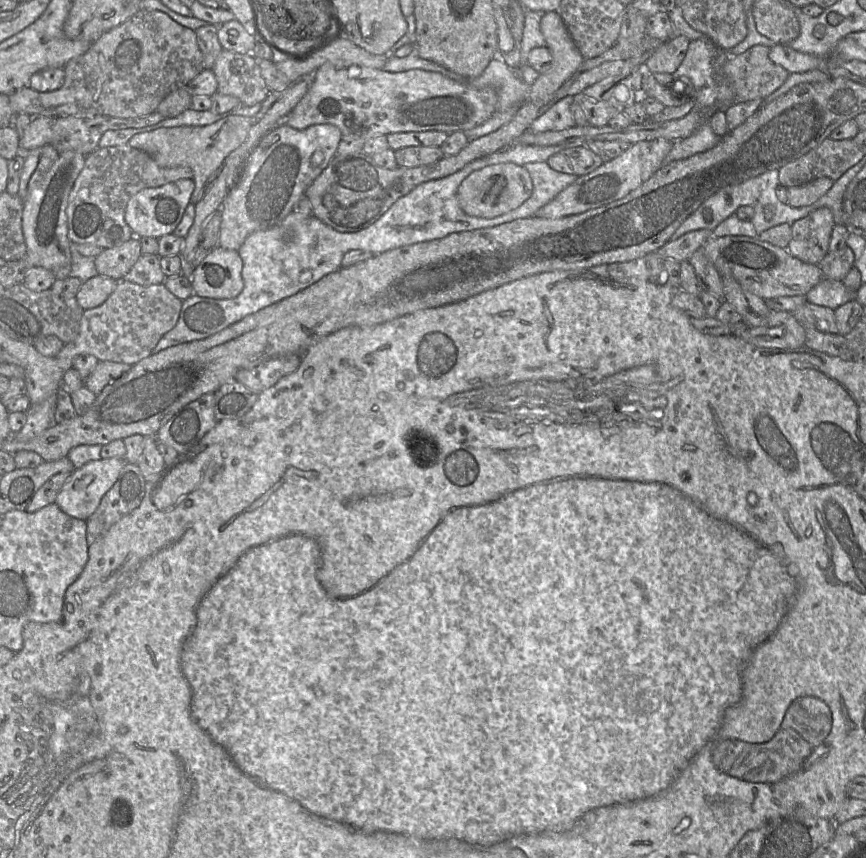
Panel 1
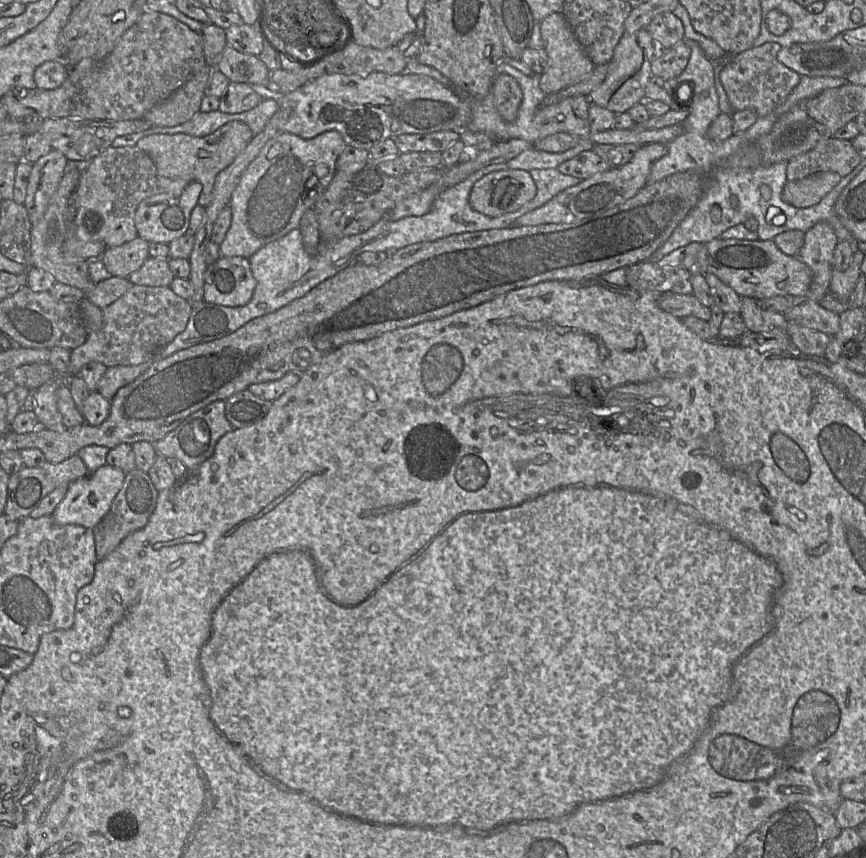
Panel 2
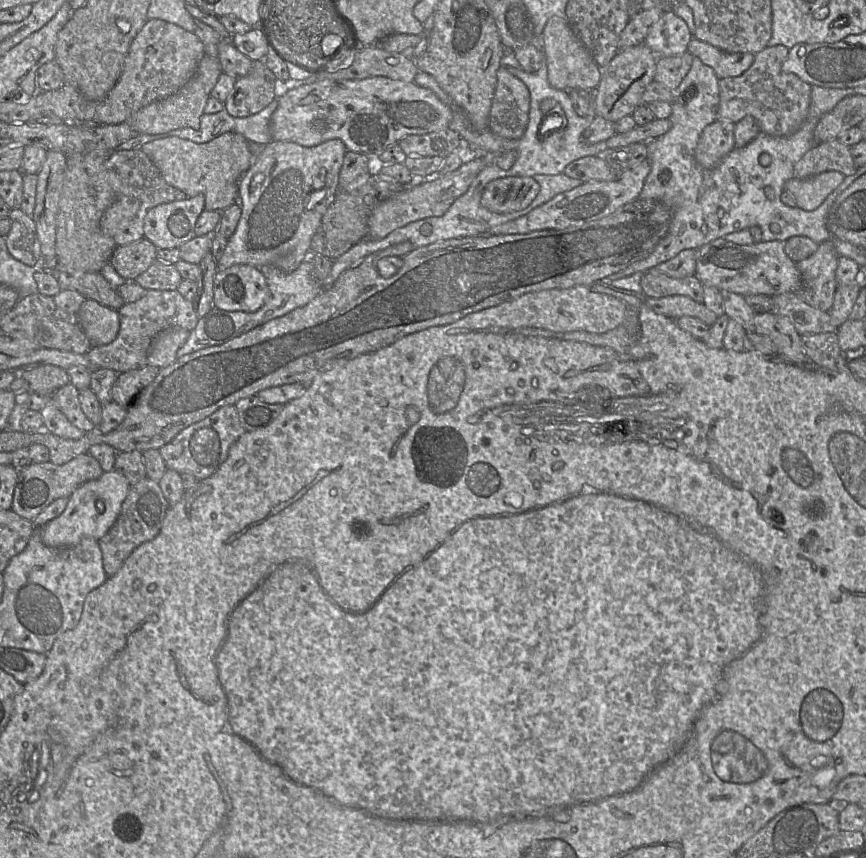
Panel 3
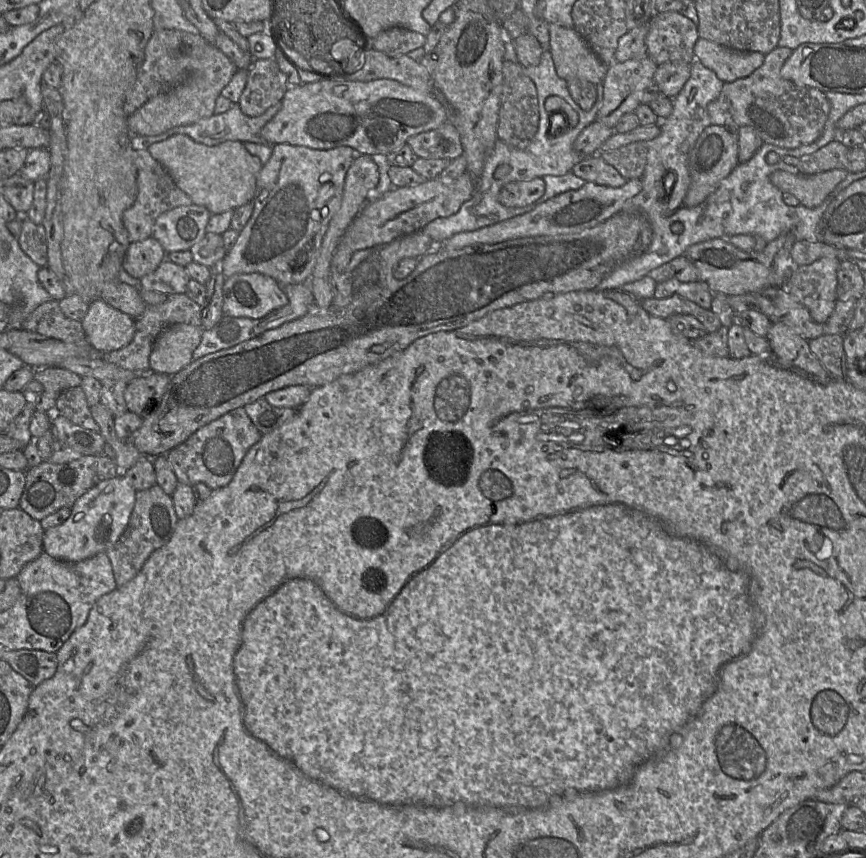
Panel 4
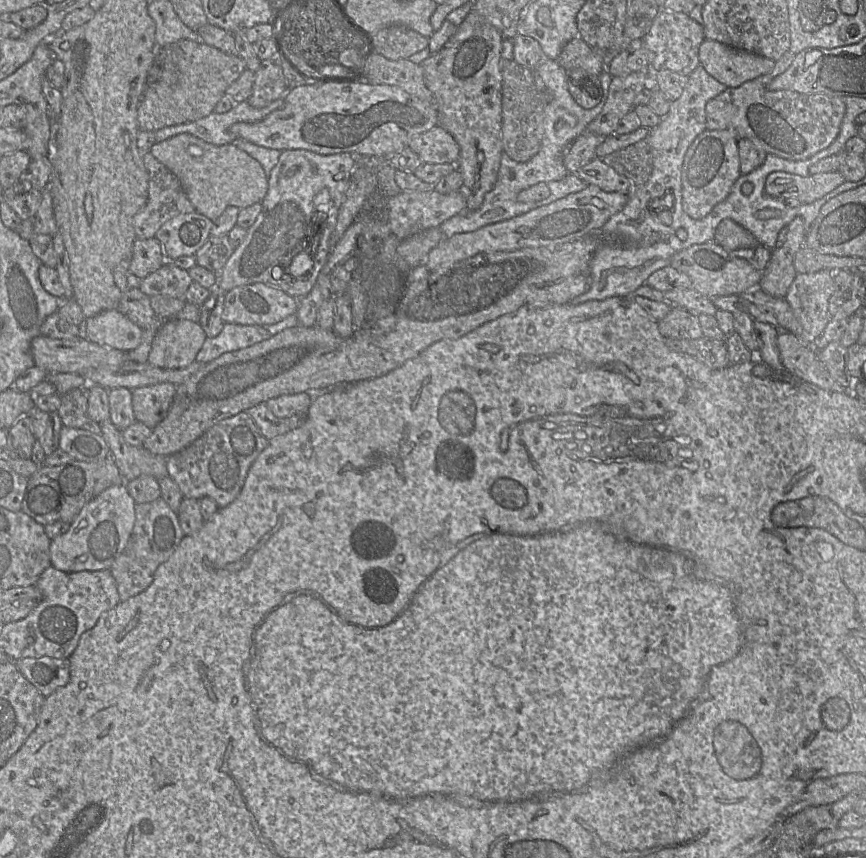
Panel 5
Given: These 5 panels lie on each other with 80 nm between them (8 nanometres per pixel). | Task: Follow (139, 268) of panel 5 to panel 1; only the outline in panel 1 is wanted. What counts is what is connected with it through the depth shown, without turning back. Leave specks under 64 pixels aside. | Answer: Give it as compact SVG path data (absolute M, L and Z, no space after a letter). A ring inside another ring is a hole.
M135 235L119 246L104 249L94 258L99 275L122 279L142 255L141 243Z

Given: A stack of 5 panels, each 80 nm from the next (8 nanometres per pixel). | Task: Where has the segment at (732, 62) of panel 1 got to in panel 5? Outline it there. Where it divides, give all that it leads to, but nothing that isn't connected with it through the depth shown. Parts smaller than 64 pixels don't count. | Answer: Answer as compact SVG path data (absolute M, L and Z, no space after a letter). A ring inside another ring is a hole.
M787 51L775 61L773 70L736 88L727 89L706 104L706 129L727 130L737 139L749 139L767 154L800 161L806 160L830 146L837 138L843 122L846 105L843 97L814 93L803 94L793 90L768 90L767 84L783 73L794 61L795 54Z

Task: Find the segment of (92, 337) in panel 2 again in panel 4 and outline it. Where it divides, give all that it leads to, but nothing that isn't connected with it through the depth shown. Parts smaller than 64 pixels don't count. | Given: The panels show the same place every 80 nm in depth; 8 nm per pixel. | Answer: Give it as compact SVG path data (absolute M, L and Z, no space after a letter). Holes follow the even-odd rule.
M168 294L164 302L157 305L147 305L143 314L134 319L134 337L127 346L118 350L102 353L102 359L133 372L147 372L150 369L149 355L159 334L167 327L179 323L202 326L201 310L202 304L194 302L185 294Z

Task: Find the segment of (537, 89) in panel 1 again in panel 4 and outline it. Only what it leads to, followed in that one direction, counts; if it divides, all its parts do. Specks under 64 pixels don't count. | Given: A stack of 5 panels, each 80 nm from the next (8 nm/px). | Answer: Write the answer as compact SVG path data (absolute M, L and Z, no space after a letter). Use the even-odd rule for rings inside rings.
M550 23L550 47L557 75L564 79L585 79L595 85L602 83L607 66L591 50L574 28Z

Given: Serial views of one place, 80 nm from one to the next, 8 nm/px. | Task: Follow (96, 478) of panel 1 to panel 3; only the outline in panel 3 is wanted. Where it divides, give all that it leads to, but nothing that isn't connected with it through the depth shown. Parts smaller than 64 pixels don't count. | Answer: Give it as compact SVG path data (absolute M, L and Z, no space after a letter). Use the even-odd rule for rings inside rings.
M115 469L105 471L98 479L85 482L68 498L60 516L38 528L42 542L48 547L60 548L76 545L84 537L99 540L116 522L129 486L127 478Z

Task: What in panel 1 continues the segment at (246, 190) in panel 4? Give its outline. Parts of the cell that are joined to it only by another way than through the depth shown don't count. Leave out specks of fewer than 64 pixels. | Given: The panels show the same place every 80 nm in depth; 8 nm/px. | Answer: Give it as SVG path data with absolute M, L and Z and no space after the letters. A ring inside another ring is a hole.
M225 114L218 121L206 126L159 128L139 133L129 140L128 145L146 152L161 167L186 166L191 168L195 183L191 203L196 204L203 197L207 179L223 164L231 152L245 142L253 124L254 118Z

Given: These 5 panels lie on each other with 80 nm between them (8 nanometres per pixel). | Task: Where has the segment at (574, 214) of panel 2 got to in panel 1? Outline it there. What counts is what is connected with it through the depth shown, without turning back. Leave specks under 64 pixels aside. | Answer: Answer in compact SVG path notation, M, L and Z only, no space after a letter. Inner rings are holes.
M665 138L633 143L616 158L604 162L588 174L578 176L574 183L563 189L554 199L537 210L534 215L549 219L562 218L619 200L646 182L664 164L672 146L673 142Z

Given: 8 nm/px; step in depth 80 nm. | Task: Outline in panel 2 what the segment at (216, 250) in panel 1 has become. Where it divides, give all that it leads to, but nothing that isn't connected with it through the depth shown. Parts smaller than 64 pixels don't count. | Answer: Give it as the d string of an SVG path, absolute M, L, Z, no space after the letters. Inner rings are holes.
M220 257L205 273L204 300L228 307L244 306L251 300L256 284L249 259Z

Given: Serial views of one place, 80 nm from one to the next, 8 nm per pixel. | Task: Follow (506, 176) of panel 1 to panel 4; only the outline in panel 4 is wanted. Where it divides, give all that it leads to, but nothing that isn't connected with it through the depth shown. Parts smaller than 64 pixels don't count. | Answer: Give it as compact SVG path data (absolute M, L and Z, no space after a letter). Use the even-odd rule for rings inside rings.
M542 178L530 181L507 183L500 191L499 202L506 207L525 207L537 201L545 192L545 182Z

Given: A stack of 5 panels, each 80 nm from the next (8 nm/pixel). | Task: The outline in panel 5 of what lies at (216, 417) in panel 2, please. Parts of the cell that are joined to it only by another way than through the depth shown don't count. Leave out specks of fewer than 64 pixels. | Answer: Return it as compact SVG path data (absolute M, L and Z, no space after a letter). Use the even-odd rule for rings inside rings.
M243 411L219 421L189 446L167 457L168 474L184 497L197 500L210 497L218 508L224 508L240 495L251 465L268 442Z

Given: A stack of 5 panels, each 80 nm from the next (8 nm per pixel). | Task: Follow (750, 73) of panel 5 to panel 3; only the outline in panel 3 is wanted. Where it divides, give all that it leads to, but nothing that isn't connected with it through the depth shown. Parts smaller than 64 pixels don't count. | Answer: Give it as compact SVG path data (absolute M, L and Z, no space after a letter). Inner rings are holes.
M696 38L689 42L688 52L711 67L719 79L740 76L755 59L755 54L725 52Z

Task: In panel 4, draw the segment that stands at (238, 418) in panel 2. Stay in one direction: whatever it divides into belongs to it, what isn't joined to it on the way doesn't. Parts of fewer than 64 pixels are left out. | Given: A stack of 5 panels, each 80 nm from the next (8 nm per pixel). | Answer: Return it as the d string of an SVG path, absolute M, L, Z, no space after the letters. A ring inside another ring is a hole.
M263 398L245 405L244 410L261 435L268 434L290 420L296 409L271 406Z

